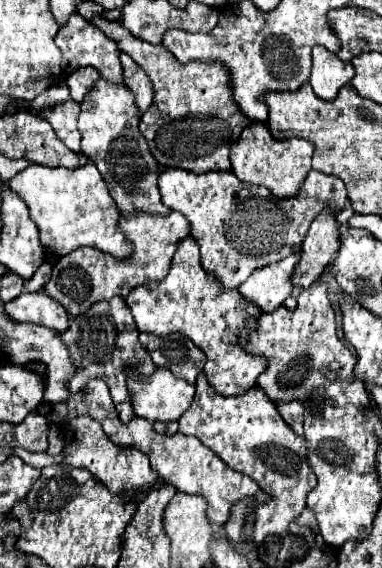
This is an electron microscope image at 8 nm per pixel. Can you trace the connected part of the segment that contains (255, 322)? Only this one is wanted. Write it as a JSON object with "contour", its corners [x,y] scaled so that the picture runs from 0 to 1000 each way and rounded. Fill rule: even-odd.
{"contour":[[[500,415],[474,423],[463,435],[448,474],[421,498],[364,502],[327,523],[359,579],[406,590],[437,590],[448,583],[490,590],[537,621],[542,639],[531,653],[563,688],[589,699],[636,695],[673,678],[673,664],[699,650],[699,632],[647,621],[620,600],[647,597],[652,586],[678,576],[688,548],[631,519],[620,505],[589,509],[558,481],[537,481],[521,460],[521,431]]]}

